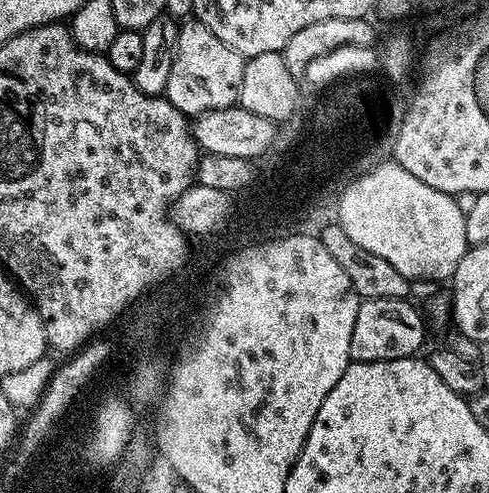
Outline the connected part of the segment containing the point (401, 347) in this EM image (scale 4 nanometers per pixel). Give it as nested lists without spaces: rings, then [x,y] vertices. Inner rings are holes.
[[[366,298],[355,316],[355,328],[351,328],[350,359],[354,362],[386,362],[411,358],[425,342],[427,322],[422,311],[403,298]]]

